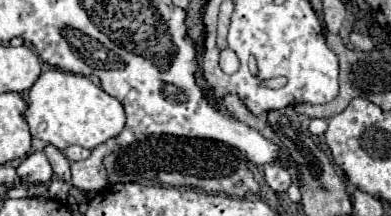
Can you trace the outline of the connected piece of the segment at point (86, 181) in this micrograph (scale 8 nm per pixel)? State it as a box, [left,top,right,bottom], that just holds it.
[71,144,109,192]

